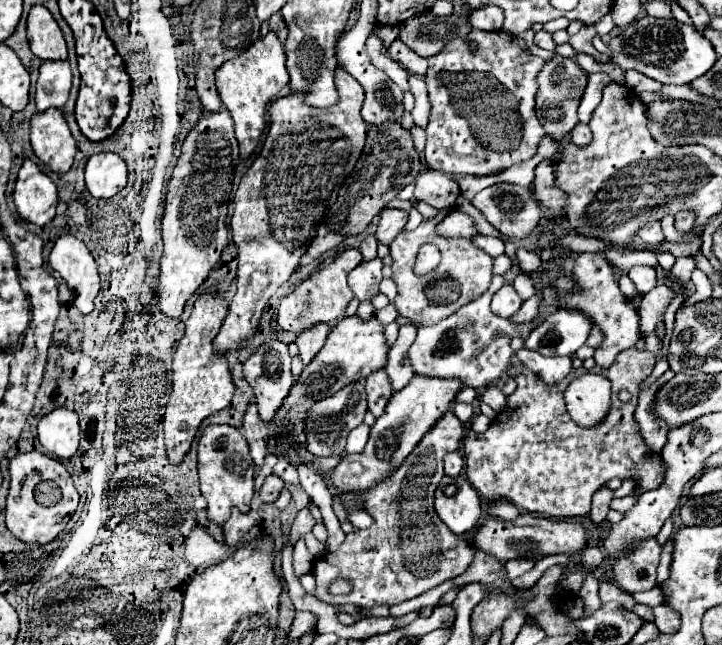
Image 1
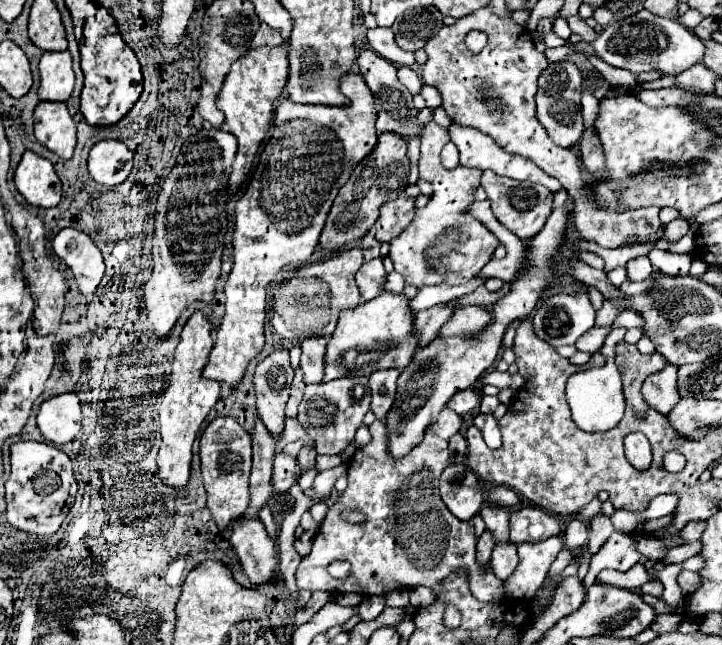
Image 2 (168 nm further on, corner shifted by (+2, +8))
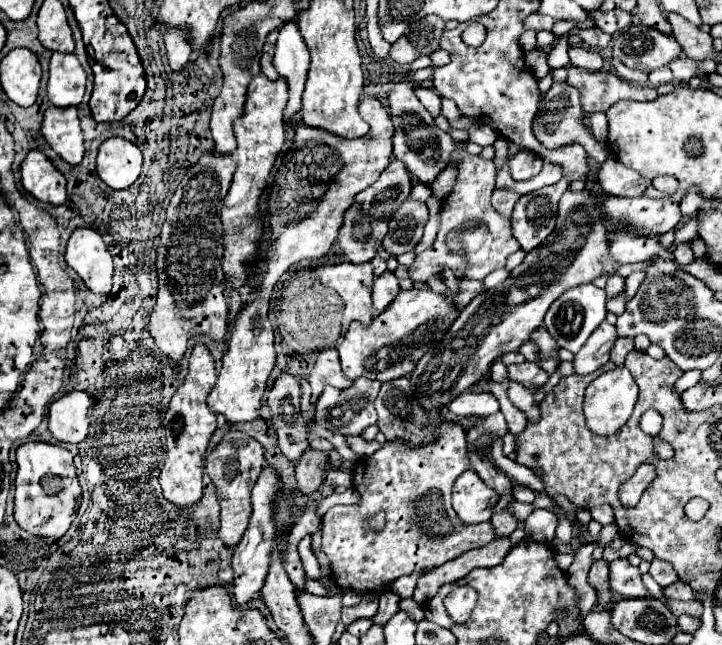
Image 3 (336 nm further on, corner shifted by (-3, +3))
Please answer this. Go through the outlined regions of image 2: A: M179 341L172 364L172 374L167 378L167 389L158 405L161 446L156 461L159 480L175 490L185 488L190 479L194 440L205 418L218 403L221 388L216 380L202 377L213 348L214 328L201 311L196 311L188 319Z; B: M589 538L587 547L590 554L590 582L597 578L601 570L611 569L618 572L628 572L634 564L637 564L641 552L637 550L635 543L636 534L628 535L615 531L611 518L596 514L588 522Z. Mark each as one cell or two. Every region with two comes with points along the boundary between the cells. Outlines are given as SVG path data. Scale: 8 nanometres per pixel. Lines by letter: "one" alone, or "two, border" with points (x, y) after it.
A: one
B: two, border (615, 531), (599, 550), (593, 554)

